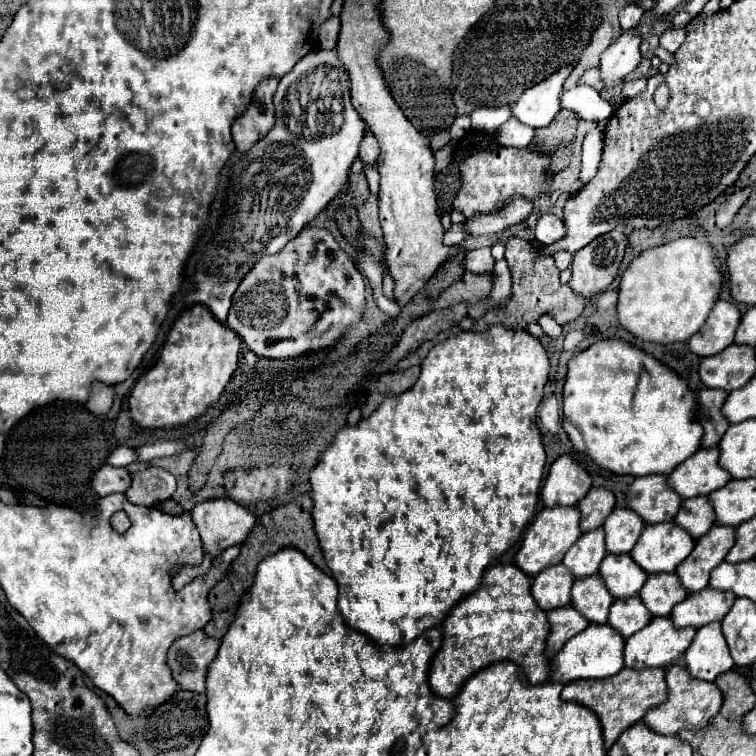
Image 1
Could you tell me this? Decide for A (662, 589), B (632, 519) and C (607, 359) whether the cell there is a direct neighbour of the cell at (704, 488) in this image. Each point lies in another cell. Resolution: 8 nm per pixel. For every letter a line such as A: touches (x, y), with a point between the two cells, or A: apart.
A: apart
B: apart
C: touches (681, 461)

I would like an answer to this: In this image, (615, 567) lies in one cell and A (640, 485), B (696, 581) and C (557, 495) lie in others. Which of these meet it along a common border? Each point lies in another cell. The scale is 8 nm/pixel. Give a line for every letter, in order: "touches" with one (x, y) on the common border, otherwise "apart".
A: apart
B: apart
C: apart

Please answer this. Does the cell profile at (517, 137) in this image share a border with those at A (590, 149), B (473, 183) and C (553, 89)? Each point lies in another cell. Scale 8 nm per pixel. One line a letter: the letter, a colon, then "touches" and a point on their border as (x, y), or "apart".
A: apart
B: touches (514, 147)
C: touches (523, 123)

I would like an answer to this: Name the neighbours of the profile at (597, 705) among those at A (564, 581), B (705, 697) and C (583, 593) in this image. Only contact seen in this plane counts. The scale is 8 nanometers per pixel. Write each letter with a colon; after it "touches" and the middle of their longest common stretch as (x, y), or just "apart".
A: apart
B: touches (663, 701)
C: apart

